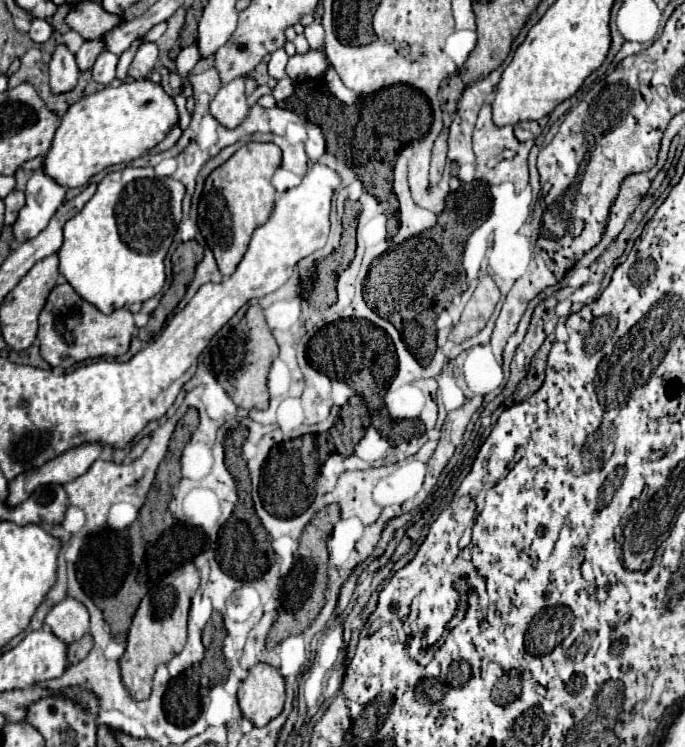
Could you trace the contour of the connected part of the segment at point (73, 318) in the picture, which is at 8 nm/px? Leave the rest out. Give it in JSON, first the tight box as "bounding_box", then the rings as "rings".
{"bounding_box":[39,283,135,369],"rings":[[[69,283],[57,285],[47,305],[39,315],[39,343],[41,343],[41,357],[51,367],[71,369],[77,363],[97,357],[119,357],[129,351],[131,339],[135,335],[135,323],[129,309],[117,309],[111,315],[101,313],[97,307],[81,299]]]}

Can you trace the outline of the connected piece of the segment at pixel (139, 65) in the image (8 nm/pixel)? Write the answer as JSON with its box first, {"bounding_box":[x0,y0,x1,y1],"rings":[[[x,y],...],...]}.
{"bounding_box":[129,43,159,79],"rings":[[[143,43],[133,57],[133,63],[129,67],[129,77],[133,77],[133,79],[147,77],[155,69],[157,55],[159,55],[159,49],[155,43]]]}

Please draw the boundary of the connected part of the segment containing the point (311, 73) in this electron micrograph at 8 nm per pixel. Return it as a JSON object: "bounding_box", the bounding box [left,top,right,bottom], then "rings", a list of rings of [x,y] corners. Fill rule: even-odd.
{"bounding_box":[287,51,328,81],"rings":[[[309,51],[305,55],[295,55],[287,63],[287,77],[295,81],[297,75],[315,78],[328,69],[327,56],[323,51]]]}

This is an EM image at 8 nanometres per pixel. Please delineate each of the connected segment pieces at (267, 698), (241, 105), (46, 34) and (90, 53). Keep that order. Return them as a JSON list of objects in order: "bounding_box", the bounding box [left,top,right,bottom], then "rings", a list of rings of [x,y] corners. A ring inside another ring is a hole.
[{"bounding_box":[239,663,285,727],"rings":[[[257,663],[239,687],[239,705],[243,715],[257,727],[275,719],[285,705],[285,685],[279,669]]]},{"bounding_box":[211,79,249,129],"rings":[[[233,79],[231,83],[223,85],[215,99],[211,101],[211,115],[227,129],[235,129],[247,117],[249,105],[245,97],[245,83],[243,79]]]},{"bounding_box":[29,19,53,43],"rings":[[[33,19],[31,21],[31,29],[29,29],[29,37],[35,41],[35,43],[45,43],[49,37],[51,37],[53,29],[49,25],[47,19]]]},{"bounding_box":[75,41,103,73],"rings":[[[85,41],[85,43],[81,45],[81,49],[77,51],[77,55],[75,55],[75,61],[77,61],[79,71],[81,71],[81,73],[83,73],[83,71],[89,71],[101,51],[103,51],[103,43],[101,43],[101,41]]]}]

